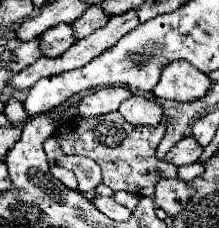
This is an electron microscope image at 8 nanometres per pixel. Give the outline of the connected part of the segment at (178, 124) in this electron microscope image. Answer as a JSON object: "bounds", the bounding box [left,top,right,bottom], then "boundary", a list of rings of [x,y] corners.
{"bounds":[156,99,196,161],"boundary":[[[156,99],[156,101],[164,107],[164,115],[168,117],[166,135],[164,135],[162,143],[158,145],[158,161],[166,161],[170,147],[174,147],[174,143],[178,143],[178,139],[184,137],[188,125],[192,123],[192,117],[196,117],[196,115],[188,111],[188,107],[190,107],[188,103],[174,103],[174,101],[166,101],[166,99]]]}

